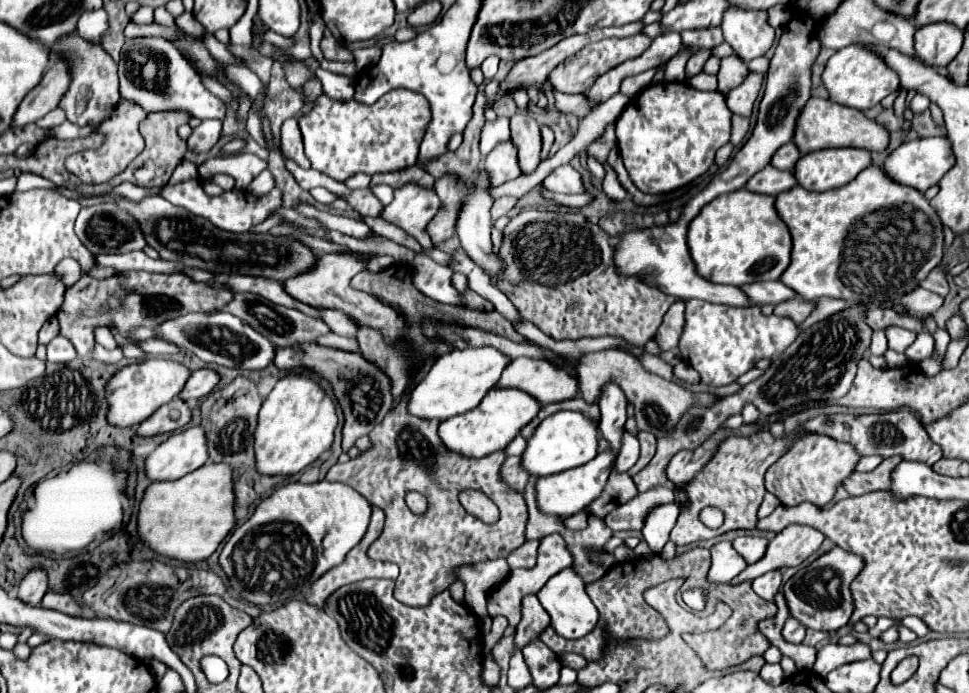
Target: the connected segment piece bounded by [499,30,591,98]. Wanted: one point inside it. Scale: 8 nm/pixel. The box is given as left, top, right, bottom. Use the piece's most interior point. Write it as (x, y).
(536, 69)

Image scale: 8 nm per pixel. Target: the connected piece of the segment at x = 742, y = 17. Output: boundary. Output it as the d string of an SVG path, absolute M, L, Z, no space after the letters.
M729 6L721 30L725 42L745 64L757 56L765 56L775 40L775 30L767 24L767 12L763 10L739 10Z

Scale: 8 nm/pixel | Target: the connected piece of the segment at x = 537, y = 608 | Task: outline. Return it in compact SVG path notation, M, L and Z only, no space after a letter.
M525 596L525 600L523 600L523 618L517 626L517 634L515 634L515 640L513 640L515 650L521 650L527 644L531 644L533 640L537 640L539 634L547 626L549 626L549 614L545 614L541 604L537 602L537 596Z

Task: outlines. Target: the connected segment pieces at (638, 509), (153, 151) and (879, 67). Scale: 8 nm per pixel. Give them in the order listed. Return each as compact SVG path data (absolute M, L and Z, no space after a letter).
M657 486L649 492L635 496L631 502L621 504L621 508L615 508L613 512L609 512L609 516L605 516L605 524L613 532L619 532L619 530L637 530L639 532L643 528L647 512L667 502L675 502L675 492L671 488Z
M155 112L149 114L141 124L141 136L145 138L145 150L125 168L125 172L121 172L119 176L125 176L123 182L135 182L143 188L159 188L165 186L173 174L173 170L177 168L177 164L181 164L185 152L187 152L187 142L177 138L177 126L189 122L189 116L185 112Z
M857 44L841 48L829 58L823 70L823 84L829 90L833 102L839 102L843 106L853 106L857 110L867 110L879 104L885 96L901 88L899 76L885 64L885 60L879 54L875 54L871 48Z

